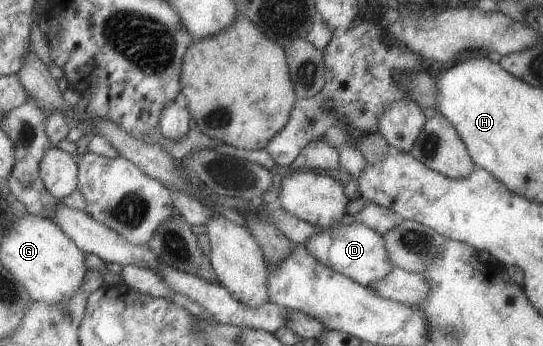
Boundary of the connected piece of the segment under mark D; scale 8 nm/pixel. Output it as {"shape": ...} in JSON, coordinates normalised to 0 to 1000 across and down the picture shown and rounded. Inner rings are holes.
{"shape":[[[656,639],[634,650],[622,647],[613,659],[593,659],[578,685],[571,685],[558,711],[586,760],[670,829],[681,829],[681,818],[711,806],[727,775],[722,754],[715,749],[703,679],[696,679],[692,668],[685,668],[674,650]]]}

